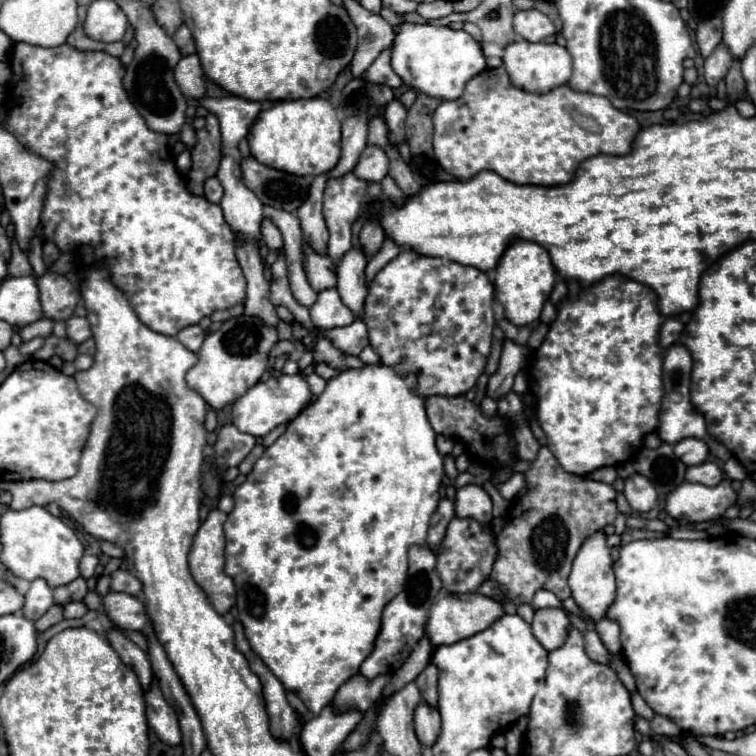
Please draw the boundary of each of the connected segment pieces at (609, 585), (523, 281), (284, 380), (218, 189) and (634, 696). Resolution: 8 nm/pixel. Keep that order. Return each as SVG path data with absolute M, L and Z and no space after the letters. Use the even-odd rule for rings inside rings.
M595 531L581 545L581 549L573 561L573 571L569 575L569 587L573 591L573 599L581 607L583 615L595 623L603 619L607 607L615 599L615 575L613 575L611 565L613 565L613 559L611 559L611 549L607 545L607 535L603 531Z
M517 239L507 247L507 251L503 253L495 271L497 271L495 299L503 305L505 317L517 327L537 321L541 317L543 305L549 299L549 295L555 287L555 281L557 281L557 273L549 259L549 253L537 243Z
M303 375L269 377L267 381L259 381L243 397L233 401L231 421L243 433L249 433L253 437L265 437L277 425L289 423L291 419L295 419L301 413L301 409L309 403L309 399L311 399L311 391L309 391Z
M213 177L213 179L209 179L209 181L205 183L205 197L207 197L207 201L211 201L211 203L219 203L219 201L221 201L221 197L223 197L223 187L221 187L221 183L217 181L217 177Z
M631 693L631 703L633 703L633 709L639 717L643 717L643 719L653 719L655 717L653 709L643 701L643 697L639 693Z

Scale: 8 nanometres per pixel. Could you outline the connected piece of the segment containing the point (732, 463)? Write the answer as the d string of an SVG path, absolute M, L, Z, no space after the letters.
M729 459L729 461L725 463L725 473L727 473L729 479L735 479L735 481L743 481L743 479L747 477L745 469L741 467L741 463L739 463L737 459Z

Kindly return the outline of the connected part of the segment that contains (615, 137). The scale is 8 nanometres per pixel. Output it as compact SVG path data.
M503 67L485 69L471 77L465 93L455 101L441 101L433 113L433 151L439 165L455 179L469 179L479 171L495 171L517 185L563 185L575 175L575 167L599 153L625 155L639 123L635 117L615 109L607 97L577 93L559 85L547 93L529 93L511 85Z

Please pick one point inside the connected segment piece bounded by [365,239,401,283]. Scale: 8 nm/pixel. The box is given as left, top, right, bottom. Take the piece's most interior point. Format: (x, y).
(389, 251)

